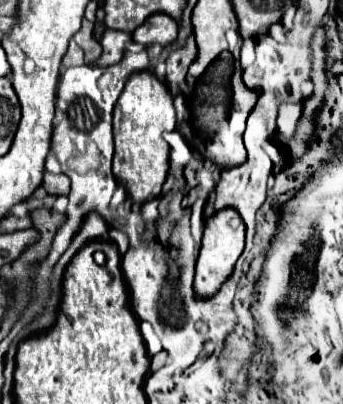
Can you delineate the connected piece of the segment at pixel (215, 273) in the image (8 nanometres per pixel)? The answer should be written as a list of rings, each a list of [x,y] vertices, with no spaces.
[[[226,208],[206,220],[204,236],[202,236],[202,250],[196,260],[196,276],[194,276],[196,298],[200,296],[212,298],[220,290],[220,286],[234,272],[234,264],[240,258],[242,250],[244,250],[244,222],[236,210]]]

